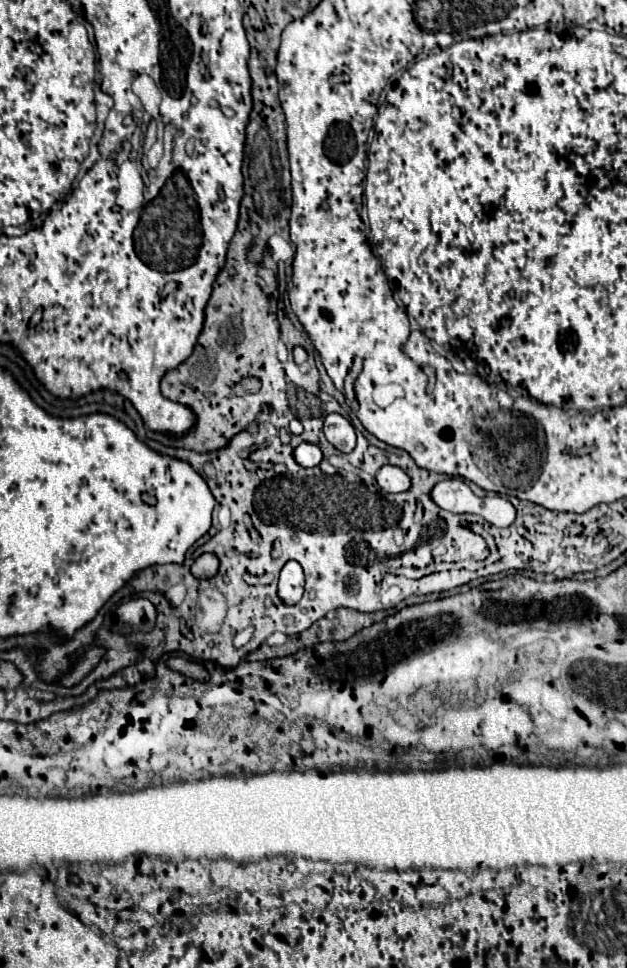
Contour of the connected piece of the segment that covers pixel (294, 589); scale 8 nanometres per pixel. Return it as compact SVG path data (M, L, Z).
M287 561L279 577L279 597L287 605L295 605L303 595L303 569L297 561Z

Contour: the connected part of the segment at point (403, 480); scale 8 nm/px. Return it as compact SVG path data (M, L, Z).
M385 465L377 471L377 483L387 491L387 493L401 493L407 491L411 485L411 479L407 473L395 465Z

